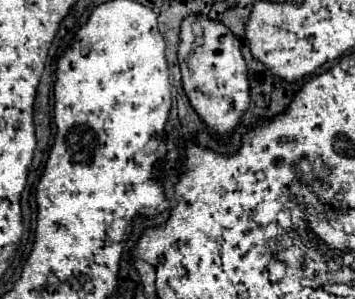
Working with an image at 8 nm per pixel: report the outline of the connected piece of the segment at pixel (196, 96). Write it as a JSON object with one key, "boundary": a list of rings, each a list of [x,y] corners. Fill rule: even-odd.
{"boundary":[[[202,13],[188,15],[182,21],[180,29],[178,63],[182,71],[184,91],[200,119],[222,137],[230,133],[238,125],[242,113],[248,109],[250,103],[248,71],[240,53],[240,41],[224,23]]]}

